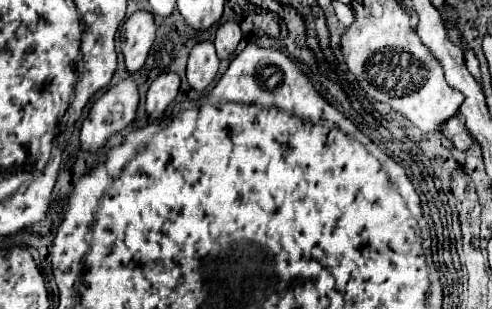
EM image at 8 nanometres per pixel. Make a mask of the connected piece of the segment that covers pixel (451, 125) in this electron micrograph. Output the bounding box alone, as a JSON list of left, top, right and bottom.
[440,117,472,151]

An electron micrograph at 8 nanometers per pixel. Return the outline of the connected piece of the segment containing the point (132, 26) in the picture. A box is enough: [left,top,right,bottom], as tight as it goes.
[120,11,156,75]

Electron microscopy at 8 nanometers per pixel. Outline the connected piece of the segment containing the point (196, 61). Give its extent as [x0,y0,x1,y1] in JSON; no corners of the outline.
[186,41,220,93]

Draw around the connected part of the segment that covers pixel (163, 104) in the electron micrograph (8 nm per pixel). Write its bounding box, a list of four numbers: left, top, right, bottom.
[146,73,180,119]

